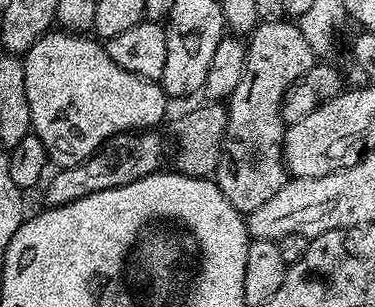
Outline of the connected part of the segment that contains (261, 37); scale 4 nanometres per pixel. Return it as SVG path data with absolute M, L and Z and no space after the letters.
M264 19L257 24L247 38L248 54L246 55L246 71L242 79L238 79L238 87L234 87L232 96L227 98L226 108L228 122L224 136L224 154L214 174L216 186L230 199L230 203L239 213L253 213L262 203L267 203L290 179L284 168L284 130L286 128L280 117L280 108L284 102L286 91L314 64L314 54L309 43L303 38L299 24L288 19Z

